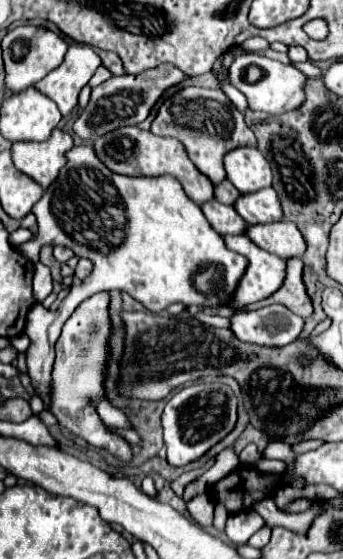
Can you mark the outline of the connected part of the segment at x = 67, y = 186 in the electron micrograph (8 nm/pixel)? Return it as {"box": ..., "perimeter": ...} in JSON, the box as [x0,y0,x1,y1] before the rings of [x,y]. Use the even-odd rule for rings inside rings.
{"box":[17,145,247,407],"perimeter":[[[81,145],[73,147],[67,153],[67,165],[59,173],[55,185],[51,185],[43,197],[33,207],[33,213],[37,217],[39,231],[31,241],[25,241],[17,245],[17,251],[27,255],[29,261],[37,263],[39,251],[43,245],[65,245],[75,251],[77,257],[91,259],[95,269],[87,279],[81,281],[79,287],[71,287],[69,295],[61,301],[61,305],[51,311],[45,309],[41,303],[35,303],[33,309],[27,313],[25,333],[31,339],[29,349],[25,351],[27,357],[27,369],[31,375],[31,383],[35,387],[35,393],[45,401],[45,407],[49,405],[49,381],[51,381],[51,367],[55,359],[53,345],[57,337],[61,335],[63,323],[71,317],[75,307],[85,301],[87,297],[99,293],[99,291],[111,291],[119,289],[141,301],[149,311],[159,313],[165,311],[173,303],[183,303],[185,307],[197,305],[197,307],[225,307],[229,305],[231,297],[235,295],[237,281],[243,277],[247,269],[247,259],[243,255],[237,255],[235,251],[227,249],[223,237],[211,229],[209,221],[203,217],[203,211],[195,201],[183,193],[183,187],[179,181],[175,181],[169,175],[163,177],[127,177],[117,175],[109,171],[95,155],[93,147]]]}

